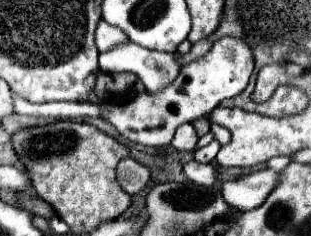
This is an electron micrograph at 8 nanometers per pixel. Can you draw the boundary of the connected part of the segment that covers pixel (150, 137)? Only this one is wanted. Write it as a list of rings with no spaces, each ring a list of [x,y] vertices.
[[[224,36],[212,44],[212,48],[198,60],[192,60],[180,68],[180,74],[160,92],[142,92],[126,102],[102,102],[102,118],[108,120],[120,136],[128,142],[164,148],[170,146],[174,132],[180,124],[194,122],[196,118],[208,116],[224,98],[240,94],[254,70],[252,48],[242,38]]]

